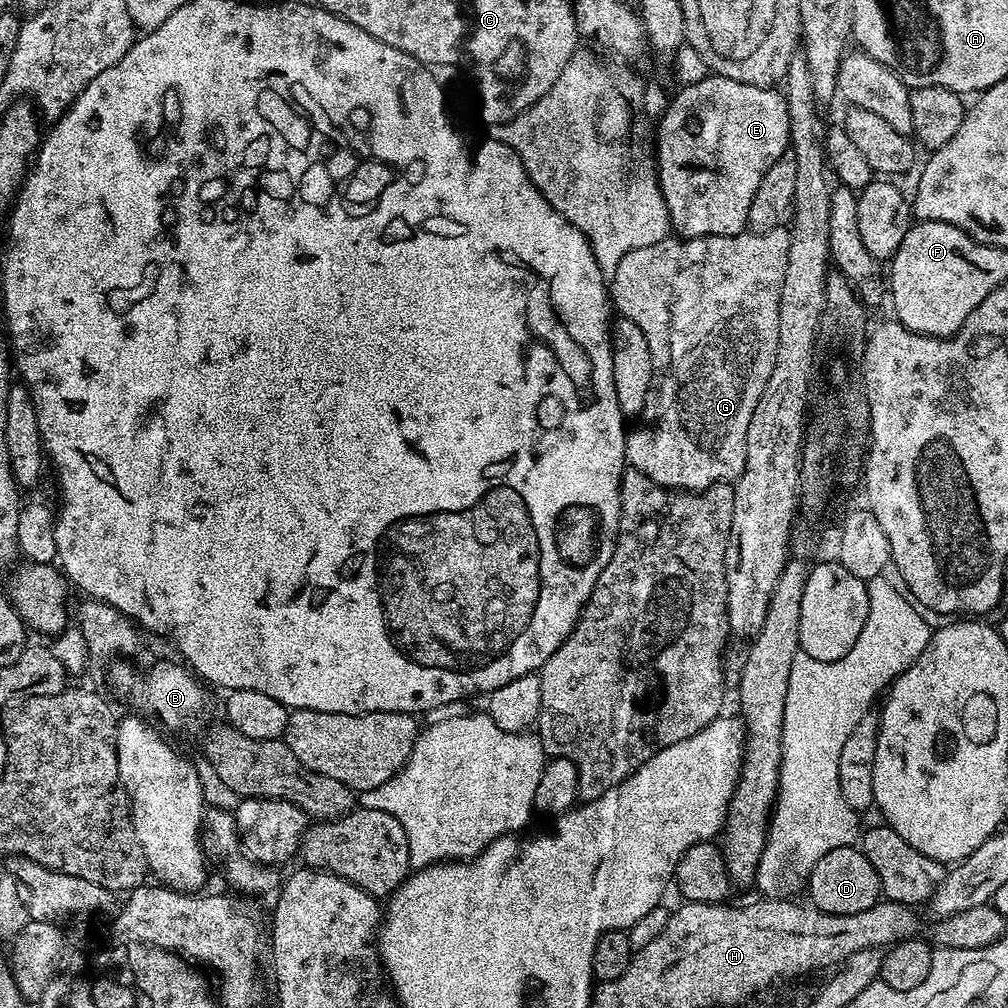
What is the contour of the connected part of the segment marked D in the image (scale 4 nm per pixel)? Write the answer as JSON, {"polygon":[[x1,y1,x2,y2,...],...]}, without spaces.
{"polygon":[[842,846,830,850,830,854,822,854,808,875,807,892,807,899,819,912,847,916,862,914,862,910,870,910,870,906,880,903,882,899,878,873,866,854,856,846]]}

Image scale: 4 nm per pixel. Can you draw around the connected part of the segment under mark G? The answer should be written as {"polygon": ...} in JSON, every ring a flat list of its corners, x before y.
{"polygon":[[787,227,769,232,745,230,736,236,690,236,654,242,654,246,630,250,630,254,618,262,618,270,611,272,610,303,623,319,634,322,634,326,646,334,652,359,652,388,648,391,646,406,639,421,640,428,627,433,627,463,662,487,698,493,721,482,735,482,742,474,746,466,746,430,750,430,754,406,758,406,758,398,762,398,762,390,766,390,766,382,770,382,770,374,774,374,774,362,778,354,778,302,782,298,782,282,786,282,786,257,789,254,790,231]]}

